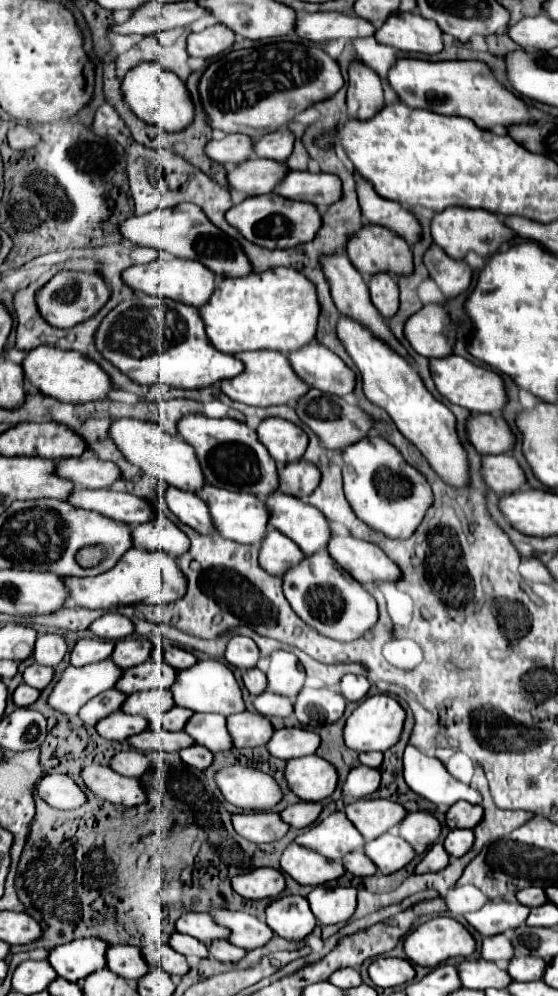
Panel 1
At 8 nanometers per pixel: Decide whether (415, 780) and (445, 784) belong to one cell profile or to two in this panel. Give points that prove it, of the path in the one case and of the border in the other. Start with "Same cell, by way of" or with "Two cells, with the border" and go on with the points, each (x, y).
Same cell, by way of (430, 780)

